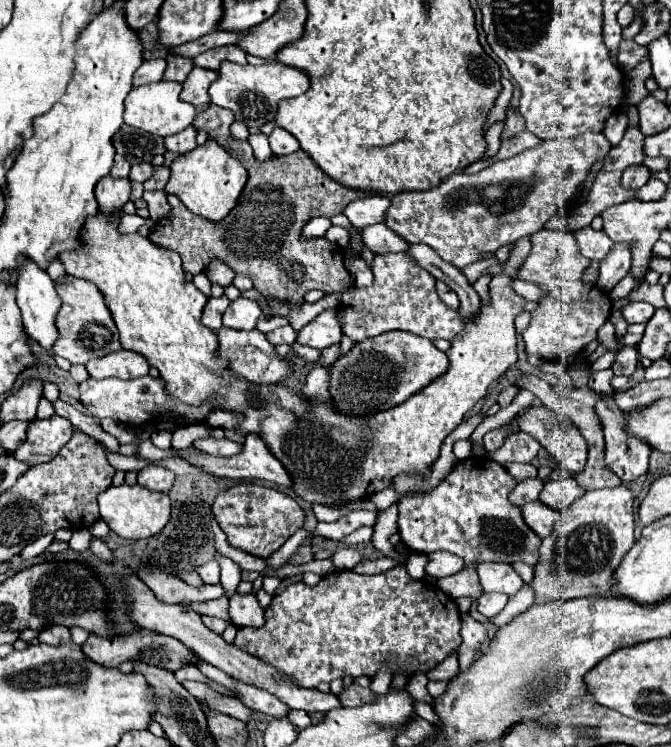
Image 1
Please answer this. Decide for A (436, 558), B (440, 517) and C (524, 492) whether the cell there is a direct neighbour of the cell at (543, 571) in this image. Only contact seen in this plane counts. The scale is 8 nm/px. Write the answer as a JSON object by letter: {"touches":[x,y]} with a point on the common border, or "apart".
{"A":"apart","B":{"touches":[539,553]},"C":"apart"}

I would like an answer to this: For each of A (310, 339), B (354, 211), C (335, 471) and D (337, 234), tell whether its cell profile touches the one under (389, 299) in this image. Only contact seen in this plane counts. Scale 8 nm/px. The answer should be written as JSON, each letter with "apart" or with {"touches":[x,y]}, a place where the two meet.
{"A":{"touches":[339,320]},"B":"apart","C":{"touches":[460,331]},"D":"apart"}

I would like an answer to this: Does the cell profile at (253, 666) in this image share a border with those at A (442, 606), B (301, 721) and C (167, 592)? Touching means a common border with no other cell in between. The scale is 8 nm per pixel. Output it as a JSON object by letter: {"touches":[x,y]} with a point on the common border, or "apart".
{"A":{"touches":[273,667]},"B":{"touches":[301,709]},"C":{"touches":[155,594]}}

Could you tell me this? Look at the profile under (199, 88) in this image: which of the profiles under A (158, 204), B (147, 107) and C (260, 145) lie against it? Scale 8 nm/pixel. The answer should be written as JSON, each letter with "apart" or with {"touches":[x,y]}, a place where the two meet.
{"A":"apart","B":{"touches":[186,101]},"C":"apart"}

